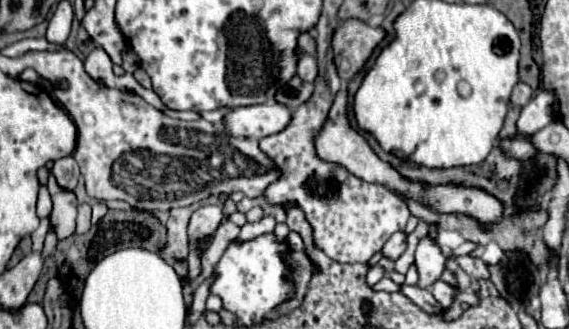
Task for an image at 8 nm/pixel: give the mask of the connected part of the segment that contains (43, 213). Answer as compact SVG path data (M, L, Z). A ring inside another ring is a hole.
M42 186L40 194L38 194L38 216L48 218L50 212L52 212L52 198L50 198L46 186Z

